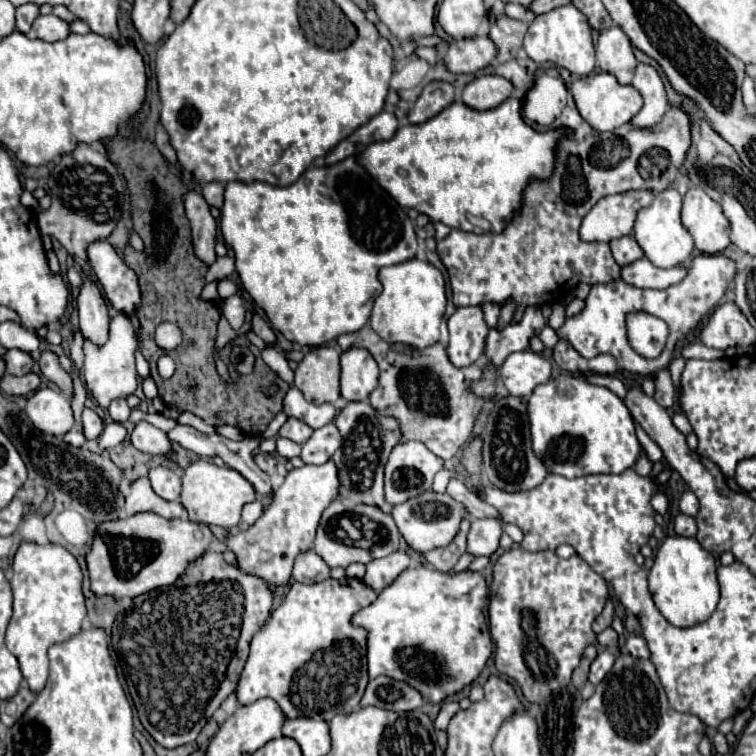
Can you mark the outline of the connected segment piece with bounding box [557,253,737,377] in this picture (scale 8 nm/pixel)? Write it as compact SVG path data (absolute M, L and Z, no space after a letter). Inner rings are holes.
M723 253L717 255L697 255L687 263L687 275L677 283L663 291L657 289L637 289L633 285L623 283L621 279L593 285L591 293L585 299L585 307L581 313L569 317L561 329L557 329L559 339L567 339L573 349L583 355L585 359L595 357L597 353L611 353L617 359L619 369L625 369L635 375L655 375L661 369L667 369L673 351L677 347L677 341L683 341L687 333L691 333L703 317L707 317L713 307L721 301L723 293L735 279L737 265L733 259L725 257ZM633 311L645 311L659 319L663 319L669 325L669 341L663 349L663 353L657 359L641 359L627 341L627 327L625 327L625 315Z

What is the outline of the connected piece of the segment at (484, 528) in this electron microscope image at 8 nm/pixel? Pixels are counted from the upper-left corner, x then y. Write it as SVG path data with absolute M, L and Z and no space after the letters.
M473 519L467 533L467 553L473 557L491 557L499 547L501 523L497 519Z

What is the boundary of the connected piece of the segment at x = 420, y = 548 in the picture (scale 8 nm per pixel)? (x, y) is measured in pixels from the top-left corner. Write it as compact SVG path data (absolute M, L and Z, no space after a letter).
M425 491L419 497L413 497L401 505L395 505L391 515L407 545L417 553L427 553L431 549L445 547L449 545L449 541L453 541L461 521L467 517L467 509L463 503L457 503L455 499L451 499L447 493Z

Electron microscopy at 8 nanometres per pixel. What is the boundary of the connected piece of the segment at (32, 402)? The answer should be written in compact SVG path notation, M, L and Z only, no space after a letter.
M51 387L37 389L27 399L25 413L37 429L49 435L65 435L73 427L73 411L69 401Z

